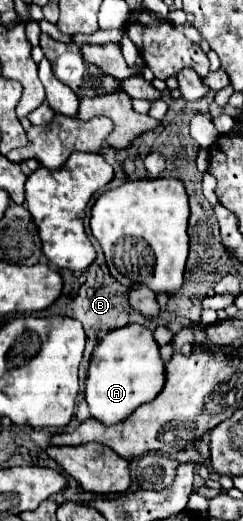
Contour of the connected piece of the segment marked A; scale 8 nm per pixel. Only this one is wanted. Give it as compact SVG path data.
M127 325L109 331L93 351L89 377L85 387L85 399L91 415L105 425L121 423L139 405L153 401L165 385L165 365L159 353L159 345L143 325Z

